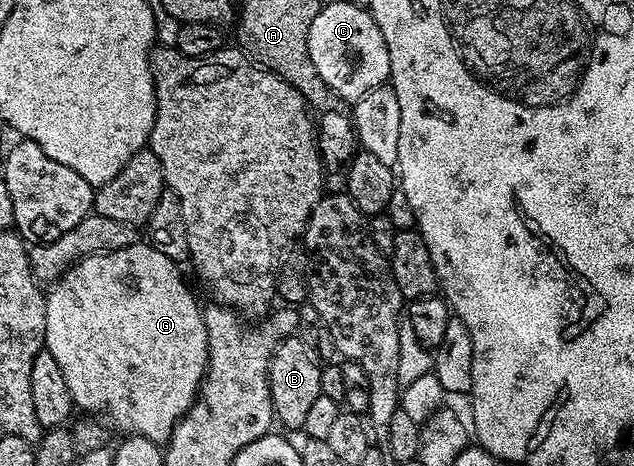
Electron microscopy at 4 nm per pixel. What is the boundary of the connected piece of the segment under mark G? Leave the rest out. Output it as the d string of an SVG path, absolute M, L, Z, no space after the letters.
M140 240L131 246L120 250L113 250L105 254L90 254L71 266L57 281L46 291L47 306L45 307L45 349L57 360L61 368L61 376L65 376L65 384L69 384L69 396L76 407L79 406L83 412L90 412L92 415L102 415L102 410L111 417L110 425L116 431L124 430L124 435L130 436L140 434L150 442L166 443L170 438L175 423L183 417L185 411L195 402L199 396L199 383L202 382L207 371L207 329L201 309L201 302L195 299L193 291L187 287L183 279L180 267L169 256L157 252L146 241Z

